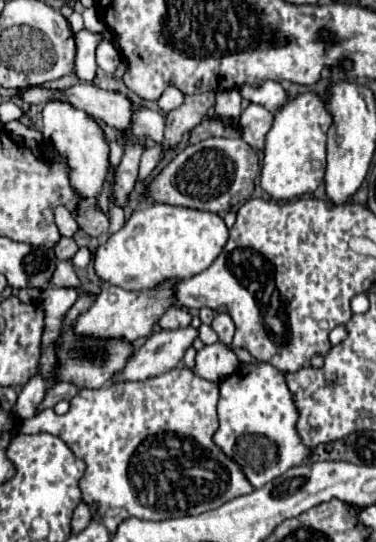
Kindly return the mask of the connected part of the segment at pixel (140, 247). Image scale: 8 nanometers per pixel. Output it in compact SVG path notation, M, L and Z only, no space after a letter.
M164 203L134 211L120 231L98 245L94 253L96 275L116 287L140 291L168 279L186 279L212 265L228 241L228 229L220 215Z

